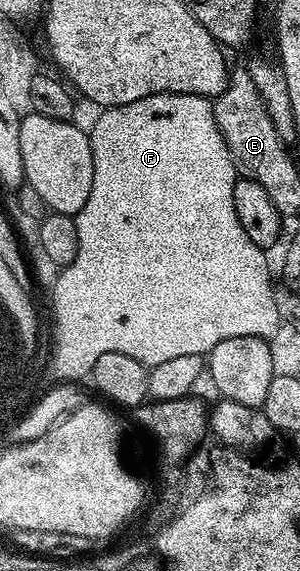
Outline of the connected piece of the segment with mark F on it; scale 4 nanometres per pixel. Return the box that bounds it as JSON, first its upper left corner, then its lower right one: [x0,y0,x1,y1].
[53,94,279,384]

